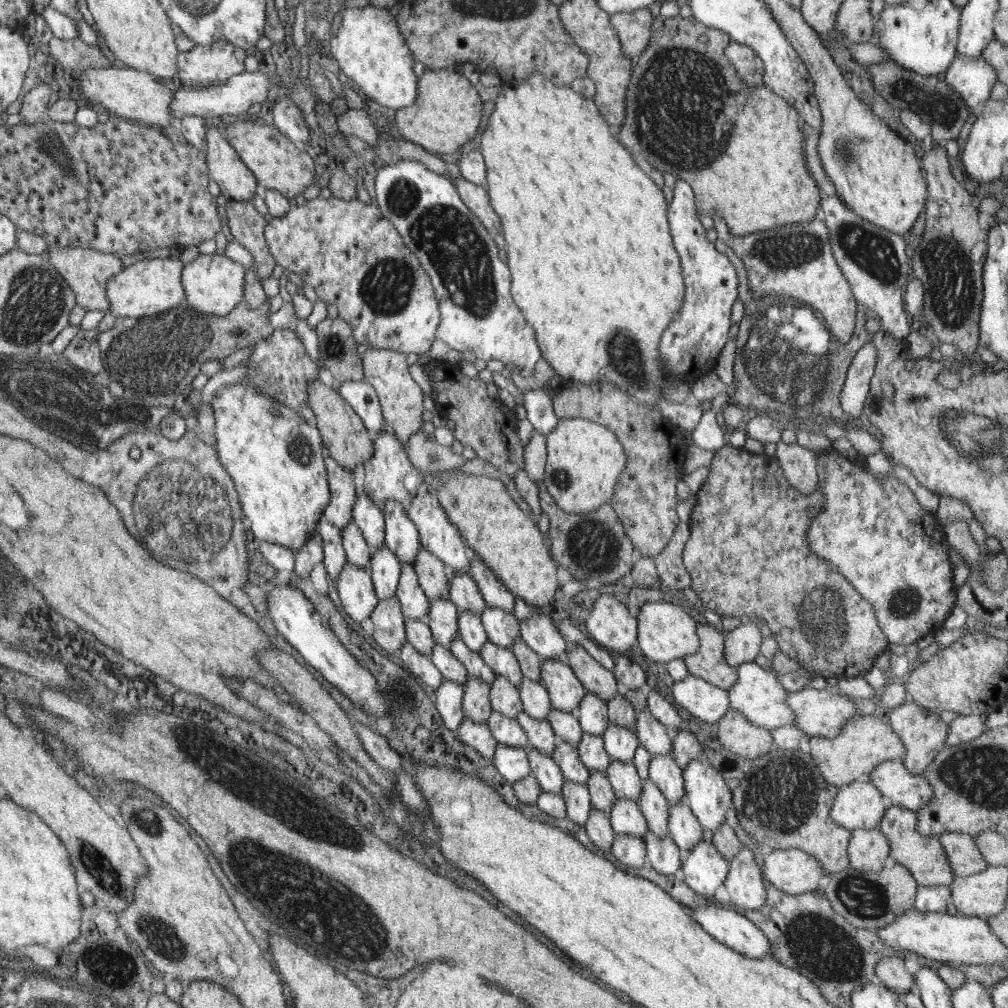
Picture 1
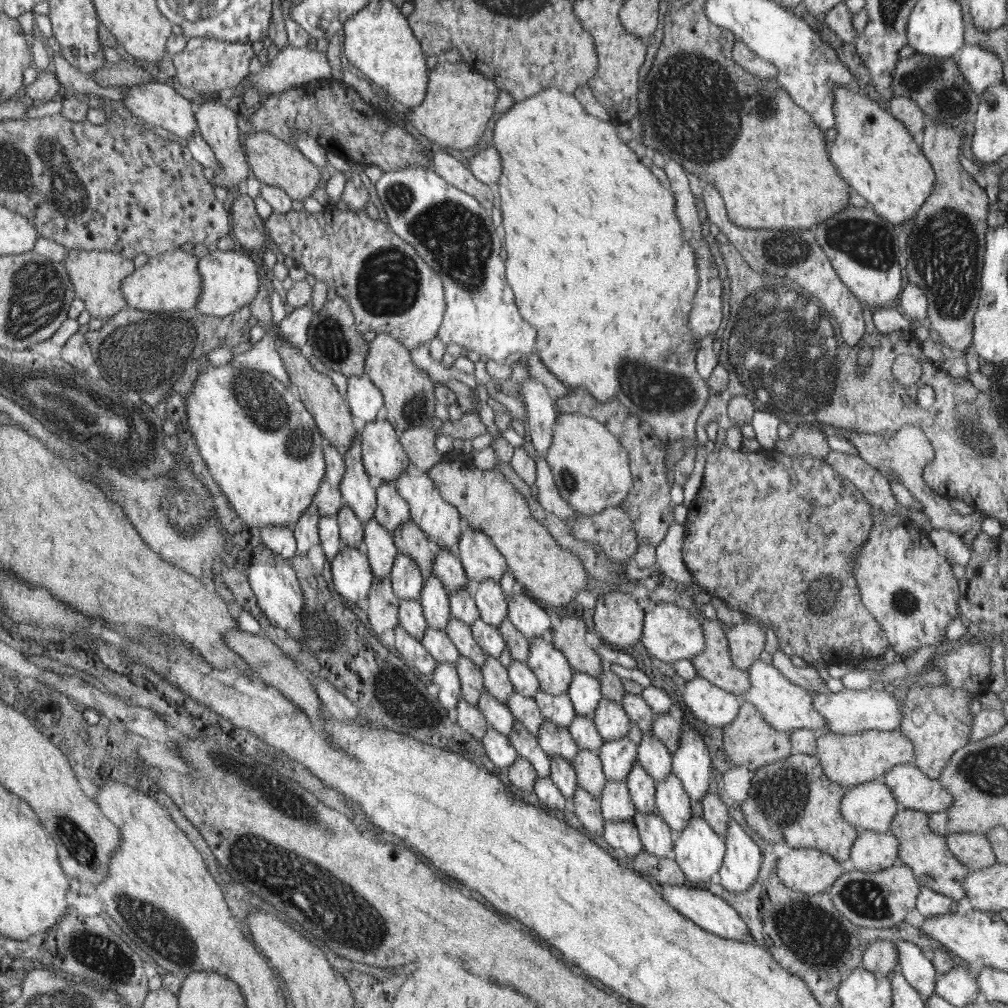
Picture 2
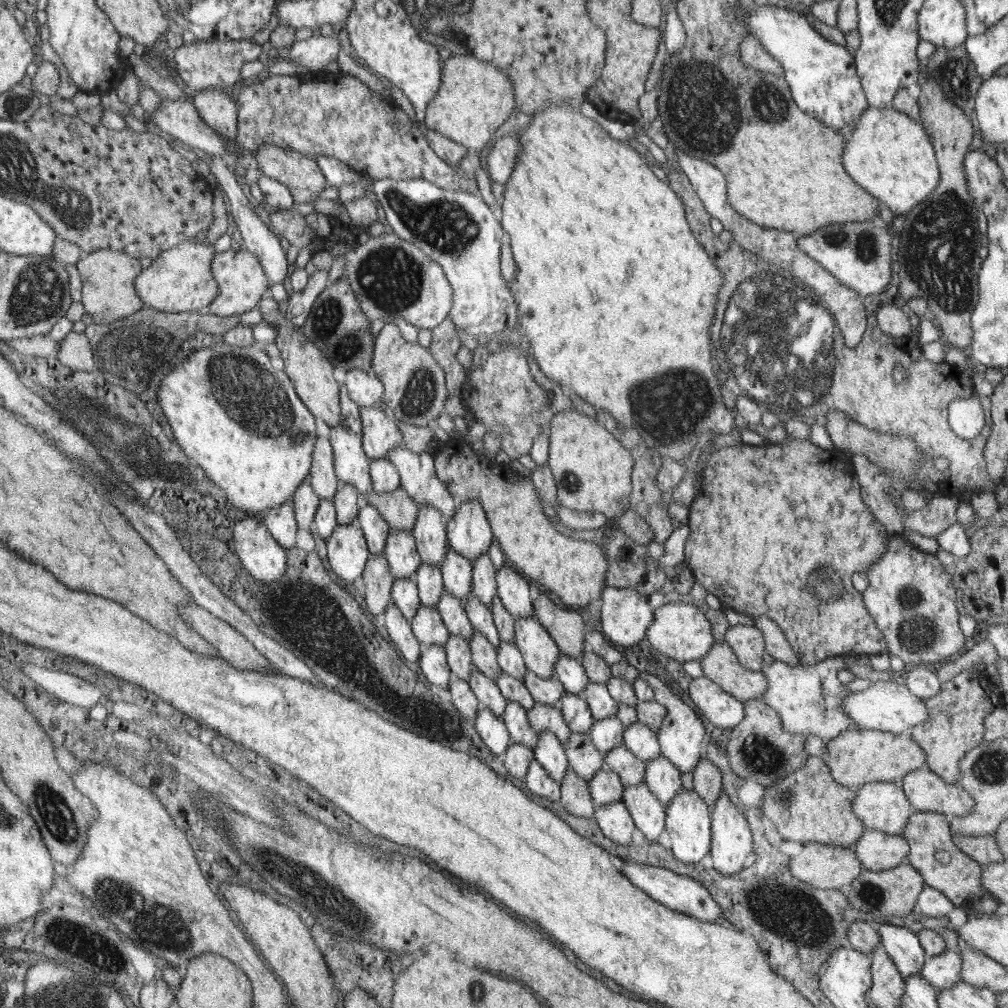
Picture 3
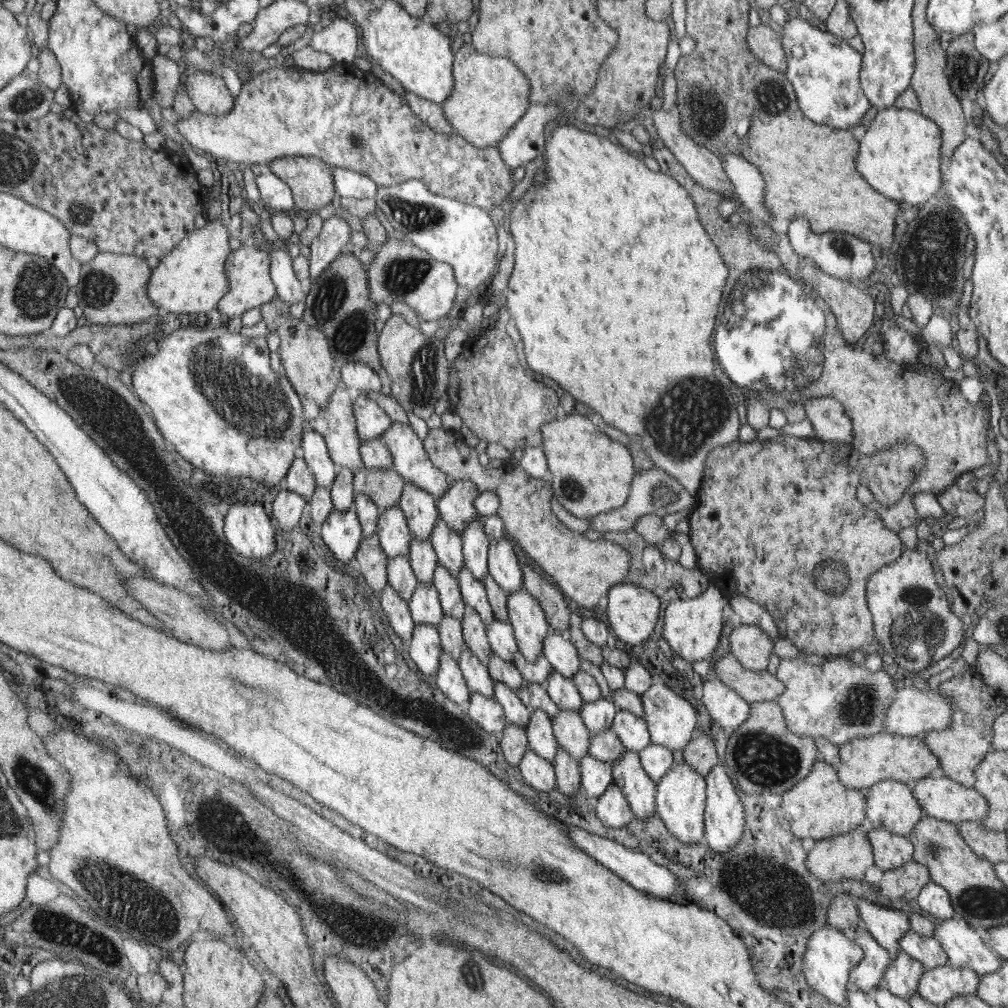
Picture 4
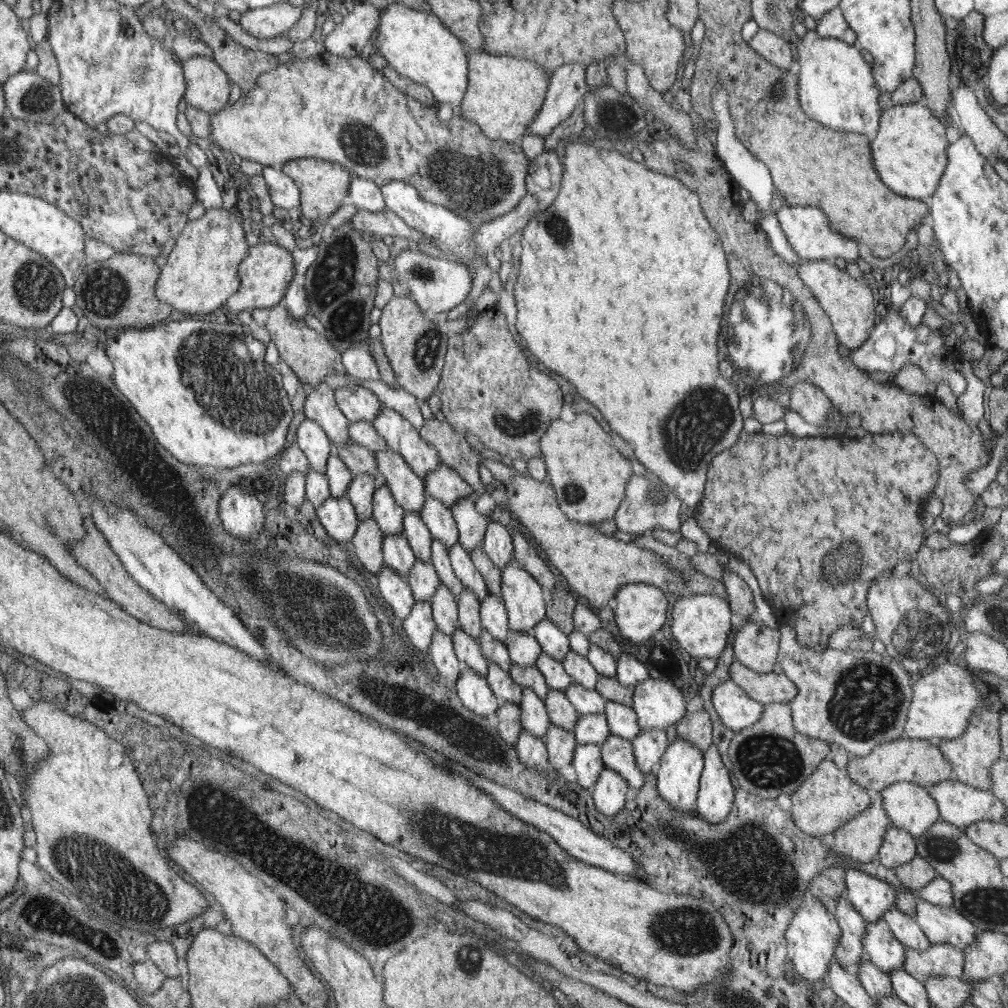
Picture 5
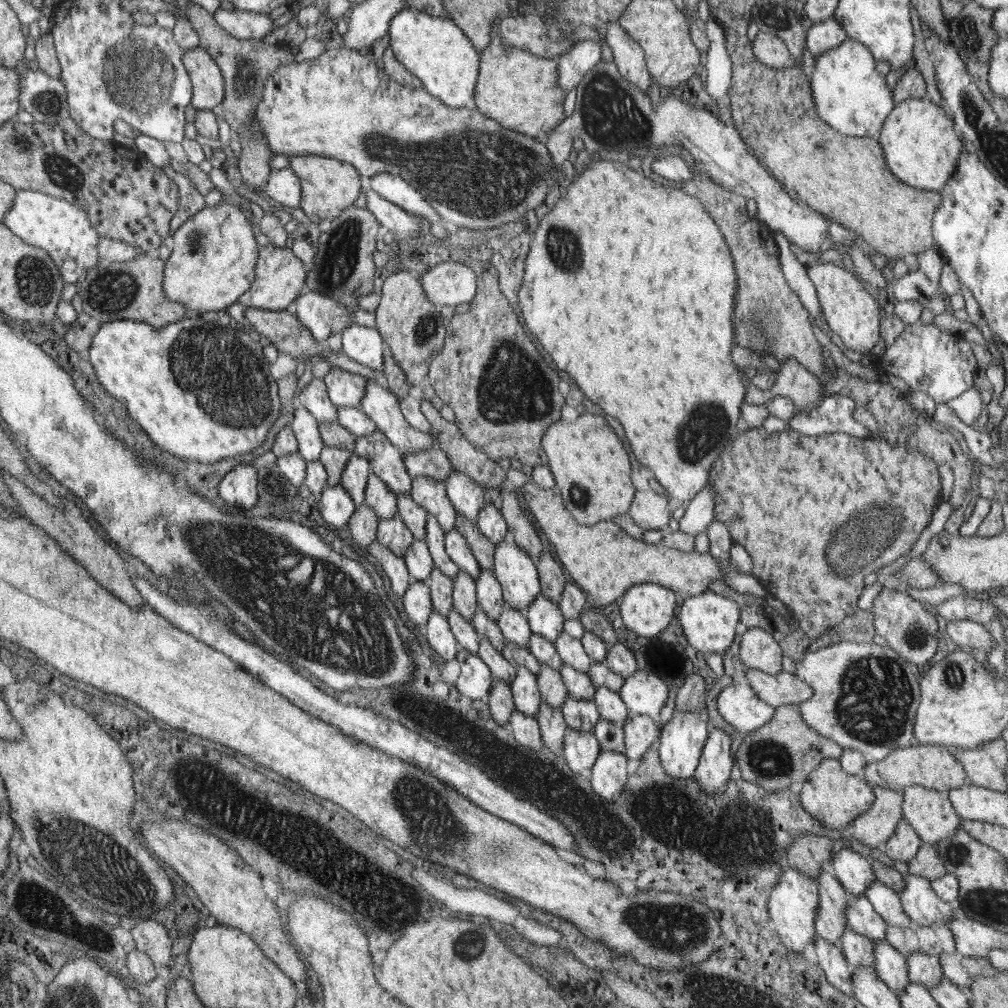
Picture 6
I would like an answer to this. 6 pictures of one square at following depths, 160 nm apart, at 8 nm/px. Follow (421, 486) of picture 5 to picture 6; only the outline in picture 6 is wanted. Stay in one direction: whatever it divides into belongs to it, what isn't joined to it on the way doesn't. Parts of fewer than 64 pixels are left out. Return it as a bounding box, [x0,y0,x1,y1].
[354,428,412,494]

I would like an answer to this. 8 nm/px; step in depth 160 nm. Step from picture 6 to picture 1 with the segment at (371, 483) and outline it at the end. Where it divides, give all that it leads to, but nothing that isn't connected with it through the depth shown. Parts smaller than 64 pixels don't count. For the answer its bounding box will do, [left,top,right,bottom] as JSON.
[396,563,431,620]

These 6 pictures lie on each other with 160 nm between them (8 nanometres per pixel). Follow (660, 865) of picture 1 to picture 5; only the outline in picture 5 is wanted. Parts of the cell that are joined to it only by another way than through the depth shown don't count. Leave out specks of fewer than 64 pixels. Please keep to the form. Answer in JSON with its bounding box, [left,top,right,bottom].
[601,733,645,789]

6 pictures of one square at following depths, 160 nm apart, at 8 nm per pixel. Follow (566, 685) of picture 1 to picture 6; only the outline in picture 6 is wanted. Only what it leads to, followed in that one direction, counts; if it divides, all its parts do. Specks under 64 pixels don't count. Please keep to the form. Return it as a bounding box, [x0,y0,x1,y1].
[493,539,543,612]

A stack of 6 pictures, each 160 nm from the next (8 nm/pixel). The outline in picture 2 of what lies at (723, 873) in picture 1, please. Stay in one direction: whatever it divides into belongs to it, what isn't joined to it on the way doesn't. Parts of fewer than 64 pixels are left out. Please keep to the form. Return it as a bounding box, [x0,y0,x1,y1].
[674,817,726,884]

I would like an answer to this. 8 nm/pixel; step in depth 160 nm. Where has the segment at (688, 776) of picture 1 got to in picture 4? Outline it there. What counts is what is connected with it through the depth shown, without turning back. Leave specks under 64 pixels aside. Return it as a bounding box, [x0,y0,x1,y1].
[641,682,696,752]

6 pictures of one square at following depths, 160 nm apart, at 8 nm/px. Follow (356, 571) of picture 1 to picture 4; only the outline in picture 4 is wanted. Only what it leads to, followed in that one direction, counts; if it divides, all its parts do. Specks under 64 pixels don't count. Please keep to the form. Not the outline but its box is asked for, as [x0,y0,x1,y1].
[320,508,363,563]

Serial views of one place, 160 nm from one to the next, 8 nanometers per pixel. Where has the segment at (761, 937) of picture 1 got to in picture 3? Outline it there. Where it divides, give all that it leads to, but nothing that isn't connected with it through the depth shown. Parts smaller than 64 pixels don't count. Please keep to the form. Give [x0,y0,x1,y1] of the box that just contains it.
[621,857,726,923]

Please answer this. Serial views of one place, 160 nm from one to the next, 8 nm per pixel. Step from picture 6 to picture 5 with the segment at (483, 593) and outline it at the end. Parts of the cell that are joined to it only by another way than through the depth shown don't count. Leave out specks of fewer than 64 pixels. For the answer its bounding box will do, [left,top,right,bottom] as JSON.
[480,594,509,644]

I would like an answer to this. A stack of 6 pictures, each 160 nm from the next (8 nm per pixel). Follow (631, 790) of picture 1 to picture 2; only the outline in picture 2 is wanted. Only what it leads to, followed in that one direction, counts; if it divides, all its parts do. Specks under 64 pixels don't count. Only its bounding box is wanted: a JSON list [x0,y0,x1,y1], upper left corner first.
[597,736,637,780]

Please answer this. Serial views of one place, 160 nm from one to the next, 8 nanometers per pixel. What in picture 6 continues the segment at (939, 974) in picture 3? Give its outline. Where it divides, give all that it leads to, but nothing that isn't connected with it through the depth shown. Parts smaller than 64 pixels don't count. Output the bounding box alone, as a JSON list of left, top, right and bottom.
[865,879,912,927]

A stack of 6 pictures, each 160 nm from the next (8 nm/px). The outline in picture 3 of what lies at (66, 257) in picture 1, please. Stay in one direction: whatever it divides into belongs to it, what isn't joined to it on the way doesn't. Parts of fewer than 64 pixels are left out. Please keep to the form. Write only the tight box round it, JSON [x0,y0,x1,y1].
[76,249,144,324]

